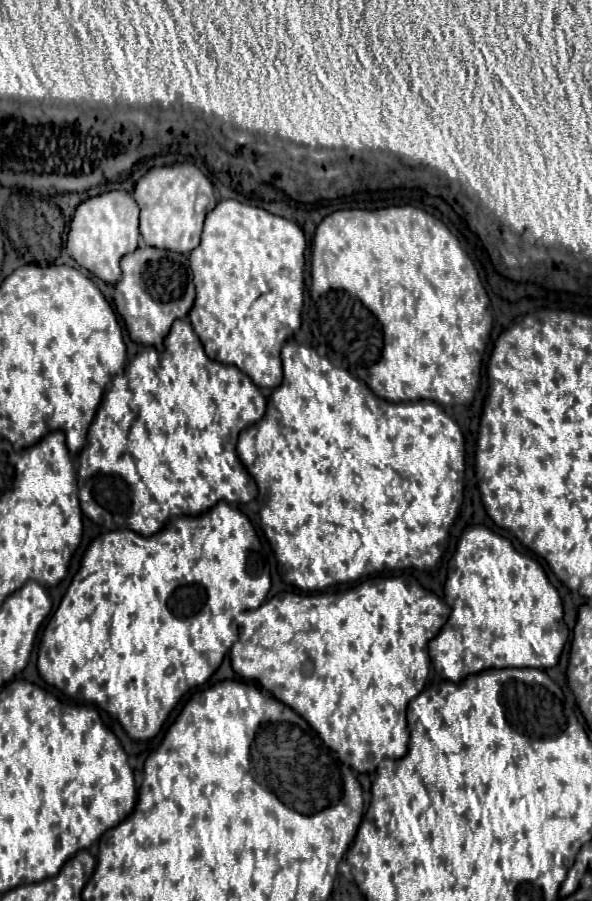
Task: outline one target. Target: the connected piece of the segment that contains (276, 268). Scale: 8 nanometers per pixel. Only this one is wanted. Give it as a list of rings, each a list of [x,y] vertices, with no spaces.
[[[221,200],[205,220],[201,244],[189,254],[193,282],[197,288],[195,306],[189,322],[203,342],[211,360],[233,364],[247,374],[259,388],[277,388],[283,378],[281,348],[301,328],[303,288],[305,288],[305,236],[297,224],[273,216],[263,208],[247,206],[237,200]]]

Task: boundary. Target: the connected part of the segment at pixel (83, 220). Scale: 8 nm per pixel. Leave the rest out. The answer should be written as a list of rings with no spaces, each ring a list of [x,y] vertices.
[[[113,190],[97,198],[89,198],[77,206],[71,220],[67,252],[71,258],[107,284],[121,280],[121,258],[139,248],[139,208],[131,194]]]

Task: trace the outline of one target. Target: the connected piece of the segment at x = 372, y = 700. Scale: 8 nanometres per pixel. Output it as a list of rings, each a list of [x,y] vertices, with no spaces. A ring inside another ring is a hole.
[[[399,574],[399,576],[391,576],[391,578],[375,576],[375,578],[369,578],[369,580],[349,588],[349,590],[341,590],[341,592],[333,592],[333,594],[331,592],[329,594],[291,594],[291,592],[285,592],[285,594],[273,596],[269,602],[265,602],[257,610],[241,612],[237,616],[239,640],[231,646],[231,664],[233,664],[233,670],[241,678],[259,682],[279,702],[287,704],[291,710],[295,710],[299,716],[303,716],[303,720],[307,720],[319,732],[321,740],[333,750],[333,754],[340,763],[349,764],[351,768],[355,768],[361,774],[371,774],[377,770],[377,766],[383,758],[399,760],[407,754],[407,748],[409,748],[409,730],[407,730],[407,720],[405,720],[407,706],[415,696],[419,696],[419,692],[423,692],[423,688],[427,684],[429,664],[431,664],[429,642],[441,632],[449,614],[451,614],[451,608],[445,602],[441,602],[435,594],[421,588],[419,582],[409,574]]]

